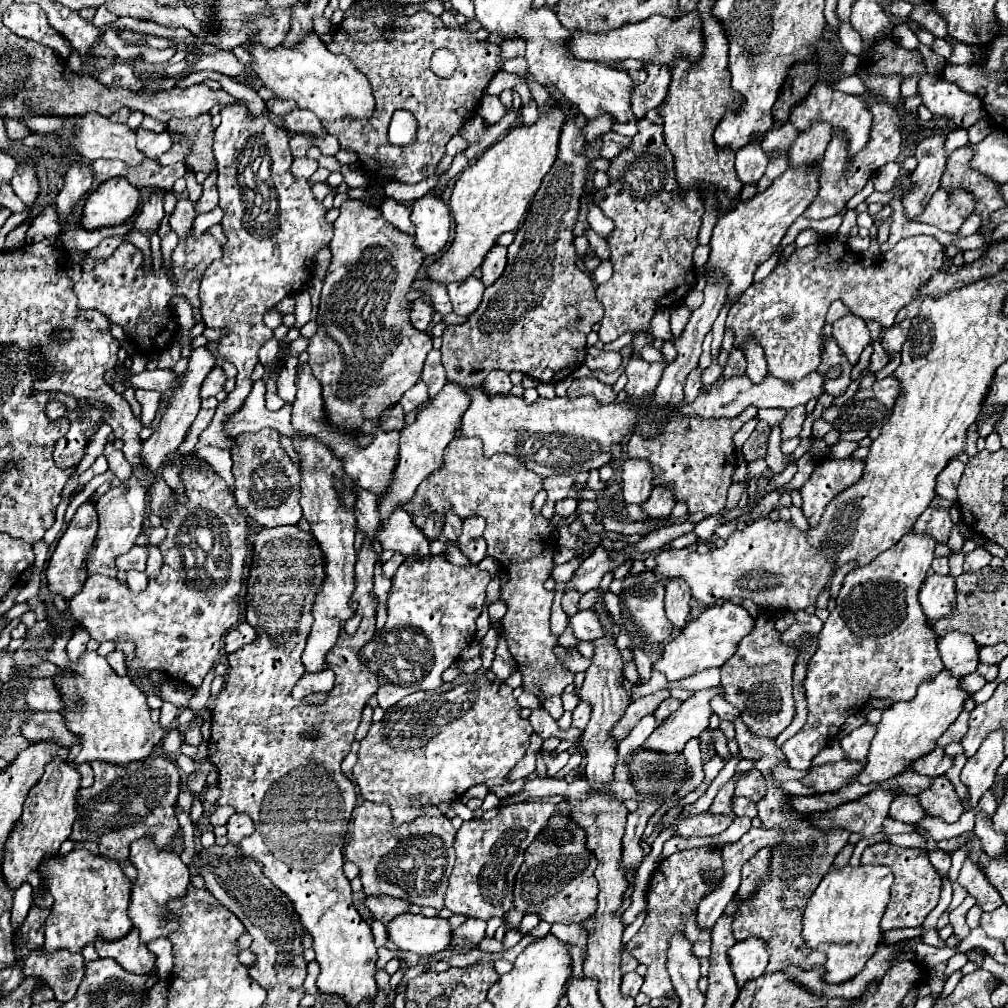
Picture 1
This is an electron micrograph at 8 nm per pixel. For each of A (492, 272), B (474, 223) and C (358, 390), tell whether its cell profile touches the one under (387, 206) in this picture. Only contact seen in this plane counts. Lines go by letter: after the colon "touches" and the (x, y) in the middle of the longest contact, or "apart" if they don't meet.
A: apart
B: apart
C: touches (393, 225)

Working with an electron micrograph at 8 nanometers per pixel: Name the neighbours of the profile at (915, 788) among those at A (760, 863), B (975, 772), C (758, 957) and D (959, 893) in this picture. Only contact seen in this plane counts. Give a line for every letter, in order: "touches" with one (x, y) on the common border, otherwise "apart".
A: apart
B: apart
C: apart
D: apart

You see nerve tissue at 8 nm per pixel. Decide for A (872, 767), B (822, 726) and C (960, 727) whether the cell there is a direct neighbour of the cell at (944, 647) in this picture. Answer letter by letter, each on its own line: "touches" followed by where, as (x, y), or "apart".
A: touches (951, 673)
B: touches (938, 653)
C: apart

